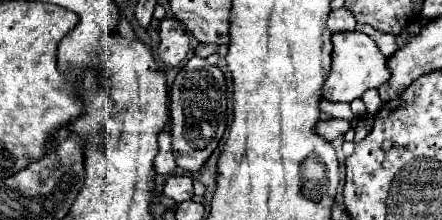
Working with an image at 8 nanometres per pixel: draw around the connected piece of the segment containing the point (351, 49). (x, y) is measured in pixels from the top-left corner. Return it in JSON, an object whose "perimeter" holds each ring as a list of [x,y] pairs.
{"perimeter":[[[344,31],[332,35],[332,69],[328,79],[322,87],[322,97],[332,103],[352,103],[354,99],[362,97],[366,89],[378,89],[384,85],[392,71],[388,69],[388,59],[380,53],[378,45],[364,33],[358,31]]]}

